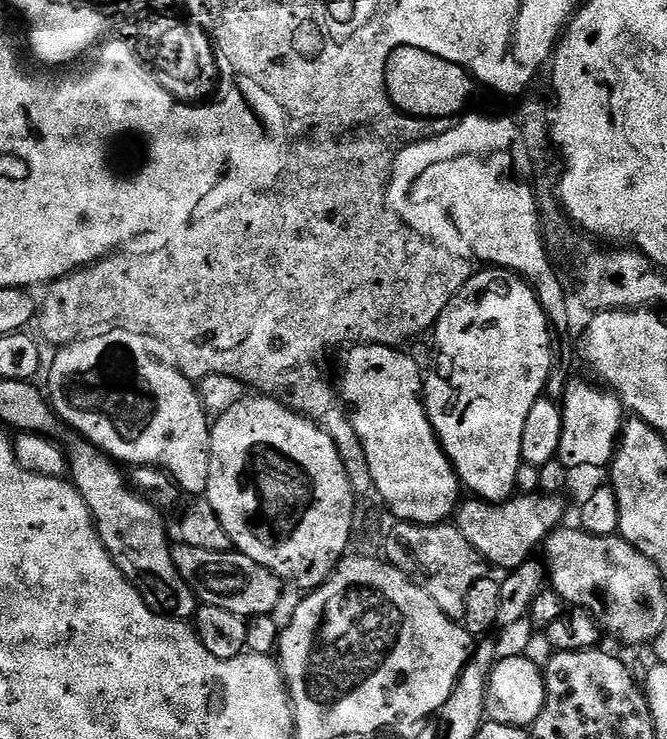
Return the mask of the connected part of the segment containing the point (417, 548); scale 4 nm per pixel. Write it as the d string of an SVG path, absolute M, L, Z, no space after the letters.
M396 522L389 527L382 547L383 555L402 574L406 574L452 620L459 621L466 610L466 593L470 586L478 582L486 574L486 561L483 556L462 538L455 523L442 524L409 524Z

